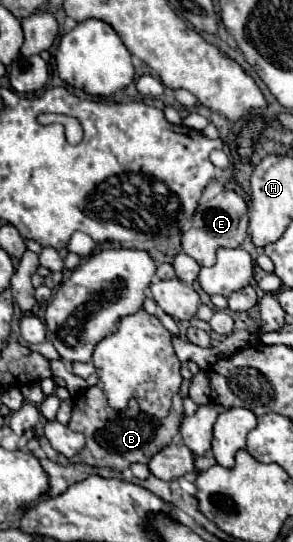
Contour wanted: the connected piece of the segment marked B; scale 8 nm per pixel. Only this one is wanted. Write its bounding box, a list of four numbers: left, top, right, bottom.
[69,385,183,471]

